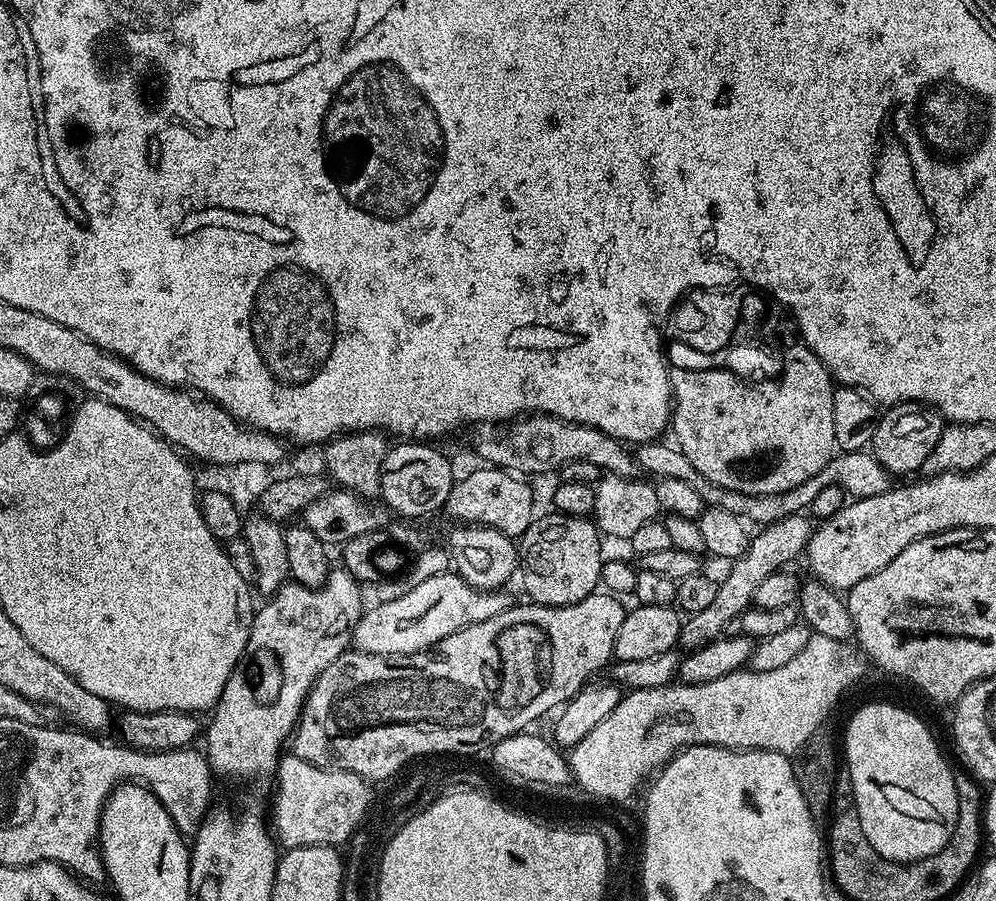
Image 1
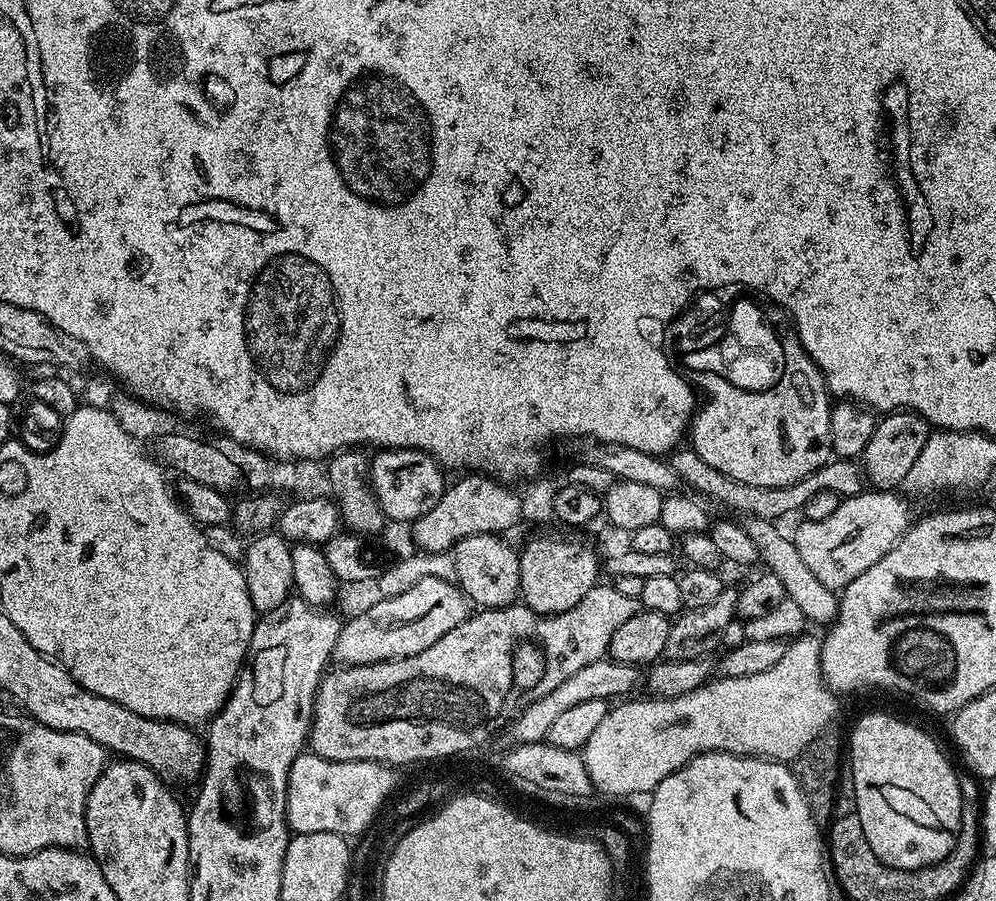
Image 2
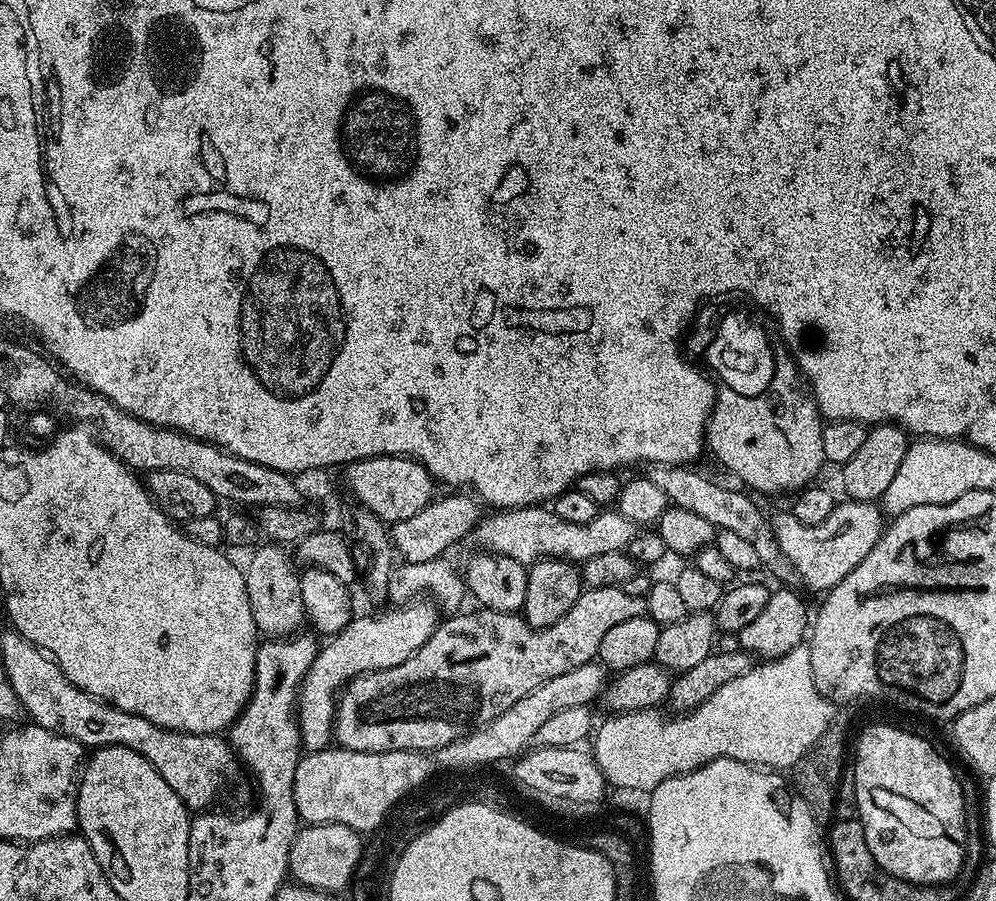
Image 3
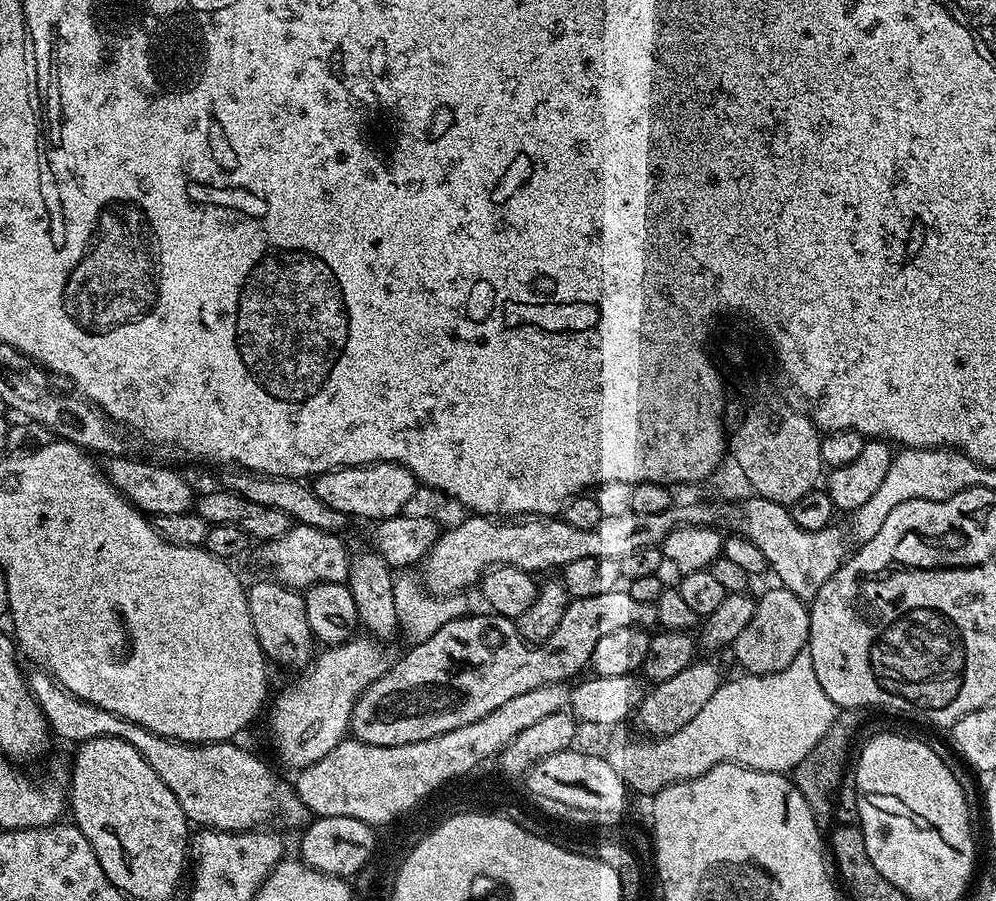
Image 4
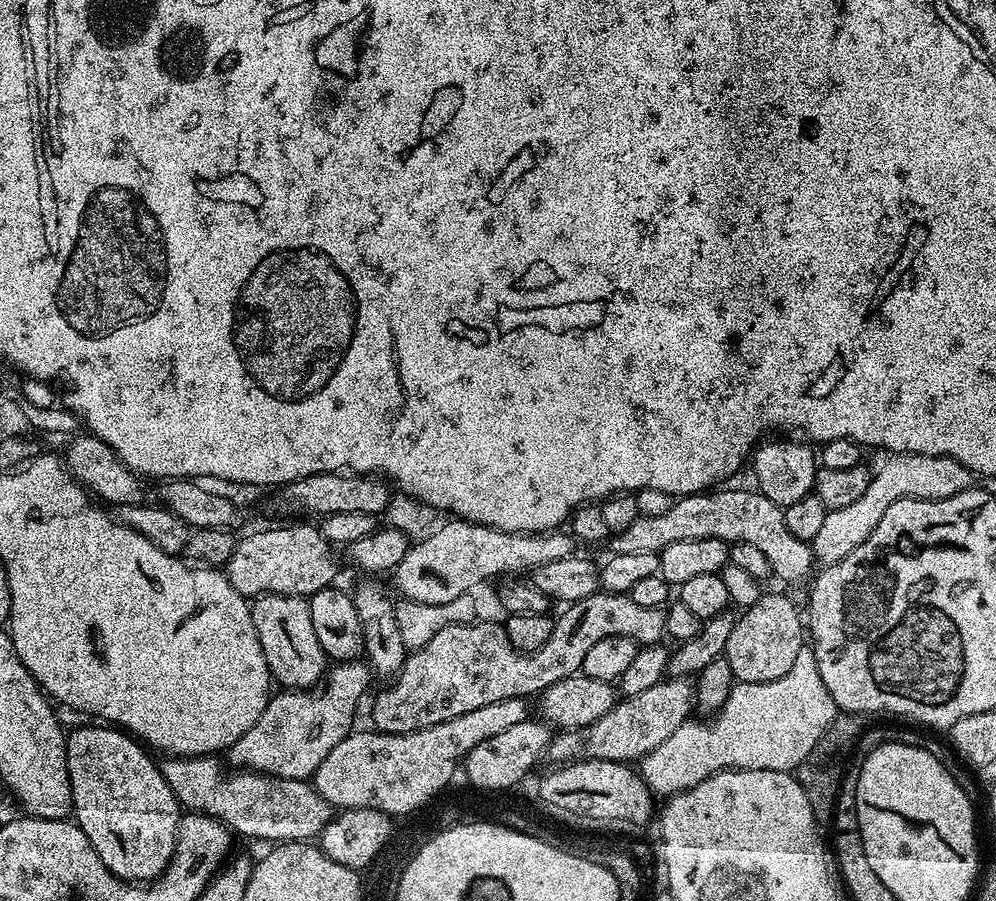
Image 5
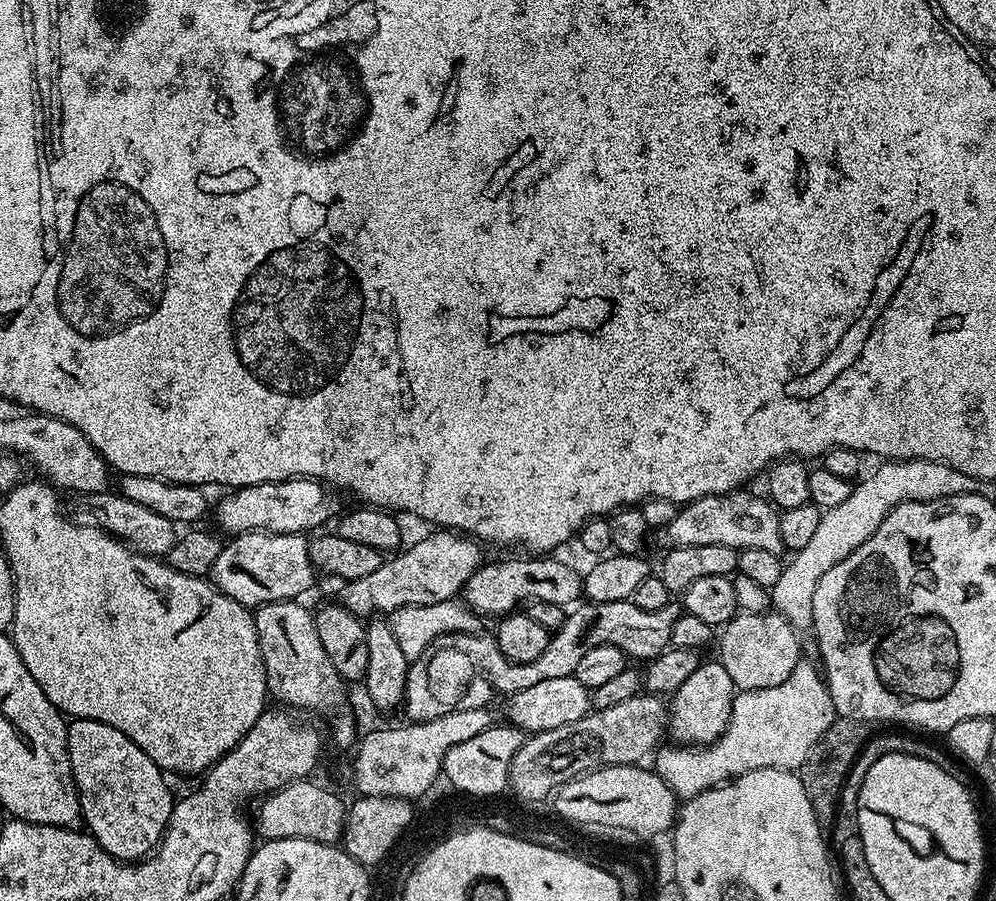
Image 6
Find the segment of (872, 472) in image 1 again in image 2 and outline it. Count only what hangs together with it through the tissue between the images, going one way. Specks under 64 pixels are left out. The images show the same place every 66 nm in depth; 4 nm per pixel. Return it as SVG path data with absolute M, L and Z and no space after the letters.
M690 446L677 447L671 453L670 463L673 472L676 473L677 481L684 483L685 480L701 497L709 496L710 499L717 500L718 503L725 504L736 512L744 512L745 517L757 516L773 522L780 522L783 516L788 516L791 512L799 513L806 506L806 502L814 498L814 494L833 492L834 495L843 498L857 496L866 488L863 467L856 460L843 458L829 460L827 464L814 470L814 474L802 478L802 482L794 482L790 486L746 486L746 482L738 482L722 474L714 466L706 466L706 462L702 462L702 458L698 458L698 454Z

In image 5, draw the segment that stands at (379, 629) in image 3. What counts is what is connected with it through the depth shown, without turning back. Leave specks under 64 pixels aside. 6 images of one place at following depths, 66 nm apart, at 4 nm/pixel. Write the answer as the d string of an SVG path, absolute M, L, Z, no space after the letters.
M340 662L325 675L318 690L280 690L277 696L275 693L266 710L258 714L258 722L226 750L227 763L240 770L278 778L308 780L315 777L326 754L353 731L356 703L368 688L368 676L367 663Z

